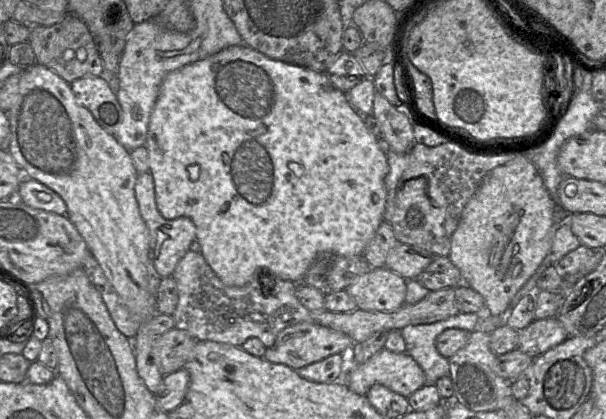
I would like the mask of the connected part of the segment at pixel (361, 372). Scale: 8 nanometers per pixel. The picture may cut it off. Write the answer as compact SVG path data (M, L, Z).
M385 348L365 363L358 365L353 364L350 354L347 355L345 374L341 380L347 384L350 390L360 395L366 395L373 385L381 384L406 398L427 384L422 368L408 353L396 353Z

